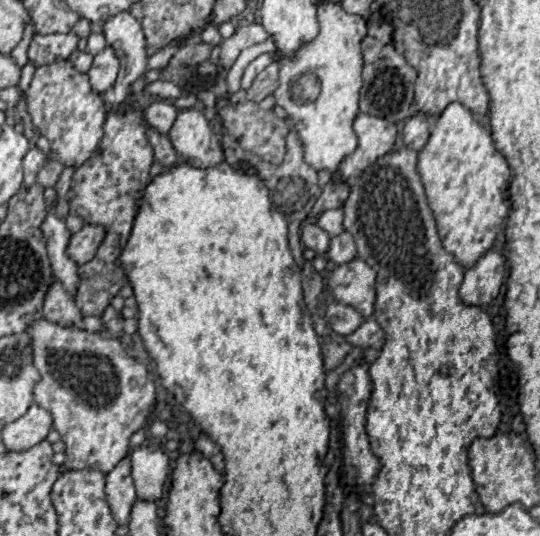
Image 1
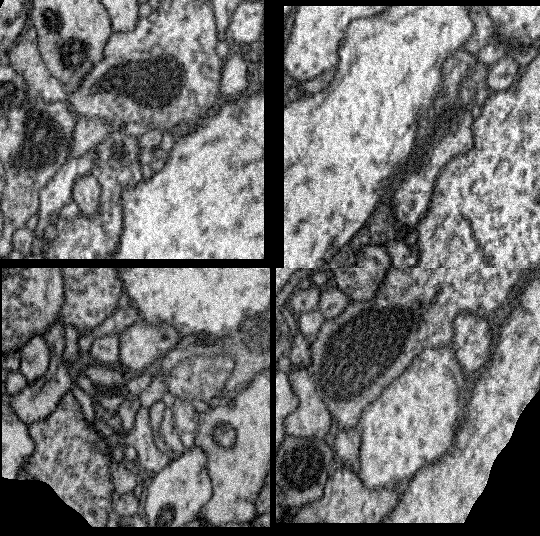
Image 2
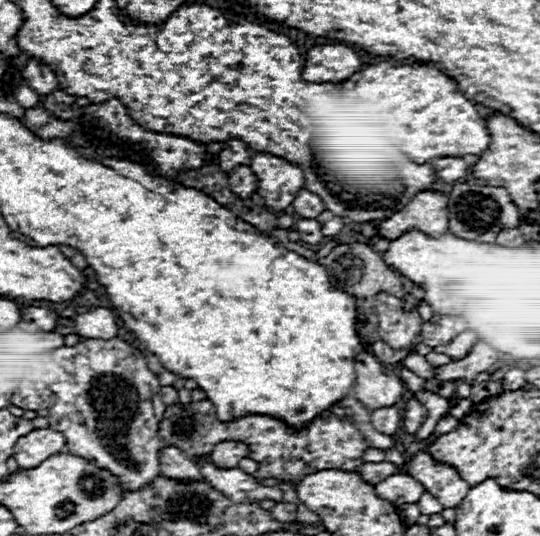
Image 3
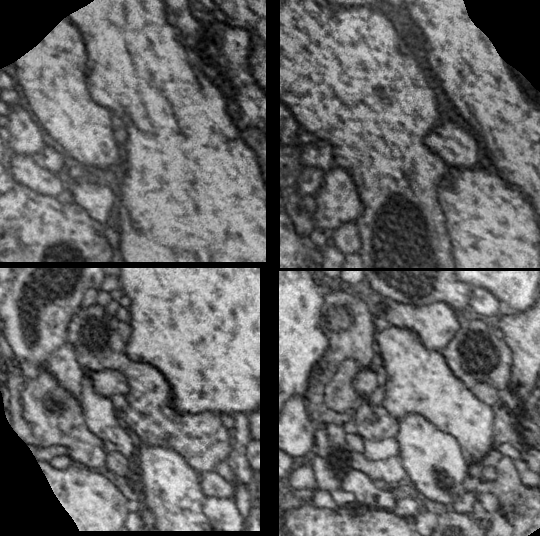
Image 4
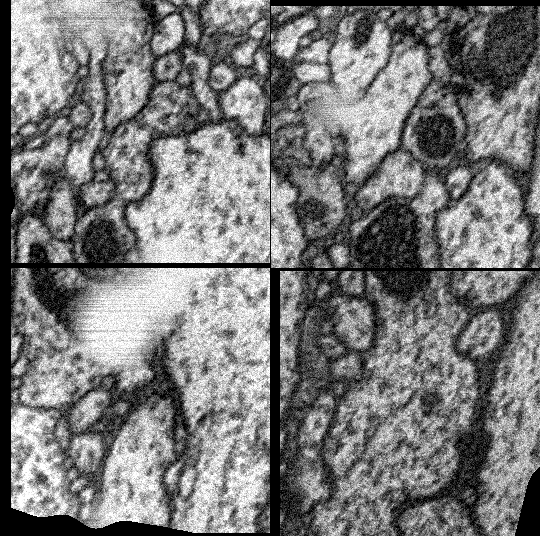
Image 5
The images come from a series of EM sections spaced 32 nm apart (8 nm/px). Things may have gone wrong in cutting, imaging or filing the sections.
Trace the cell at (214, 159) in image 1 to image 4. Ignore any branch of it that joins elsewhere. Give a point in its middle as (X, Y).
(290, 430)

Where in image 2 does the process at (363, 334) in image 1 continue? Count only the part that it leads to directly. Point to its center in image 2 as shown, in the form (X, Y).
(403, 255)

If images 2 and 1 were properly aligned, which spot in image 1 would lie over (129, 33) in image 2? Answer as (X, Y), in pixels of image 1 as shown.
(48, 409)

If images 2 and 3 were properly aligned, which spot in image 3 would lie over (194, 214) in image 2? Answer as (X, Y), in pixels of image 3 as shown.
(237, 343)

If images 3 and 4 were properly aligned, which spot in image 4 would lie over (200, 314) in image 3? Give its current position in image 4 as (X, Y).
(182, 254)

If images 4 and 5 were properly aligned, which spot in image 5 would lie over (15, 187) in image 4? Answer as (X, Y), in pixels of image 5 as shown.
(62, 409)

